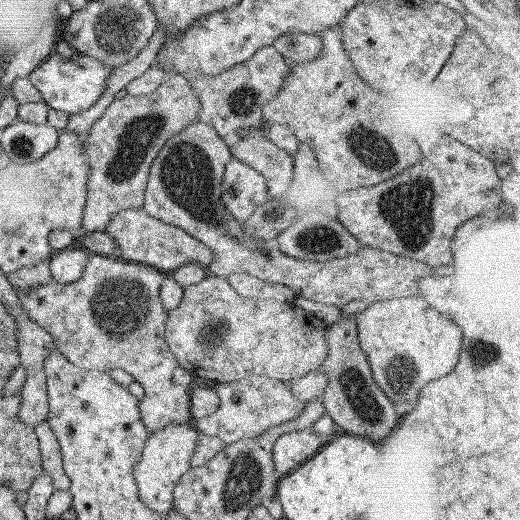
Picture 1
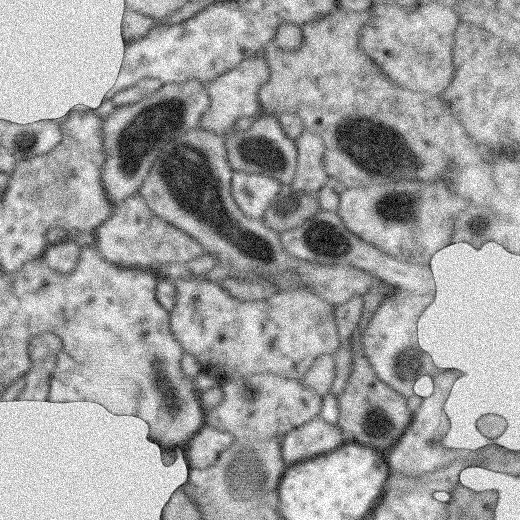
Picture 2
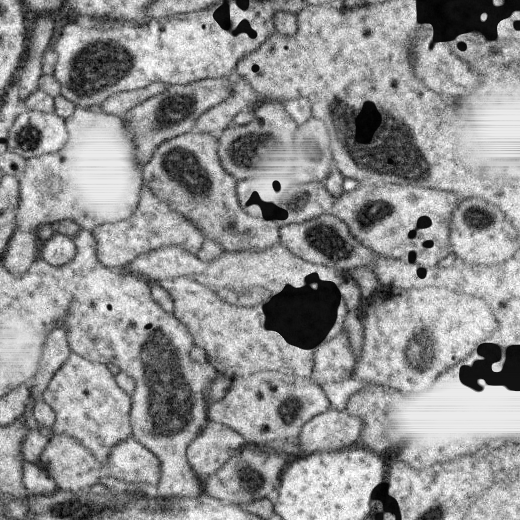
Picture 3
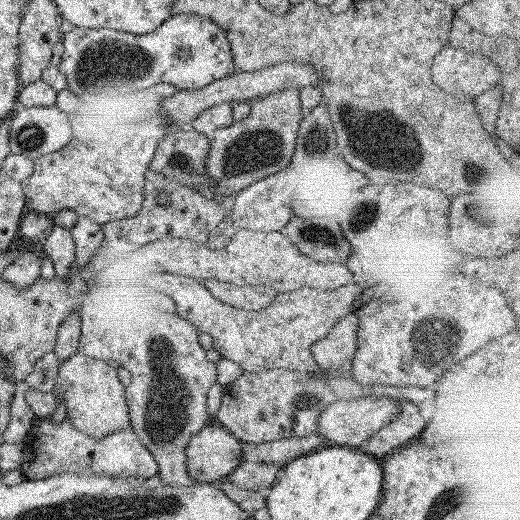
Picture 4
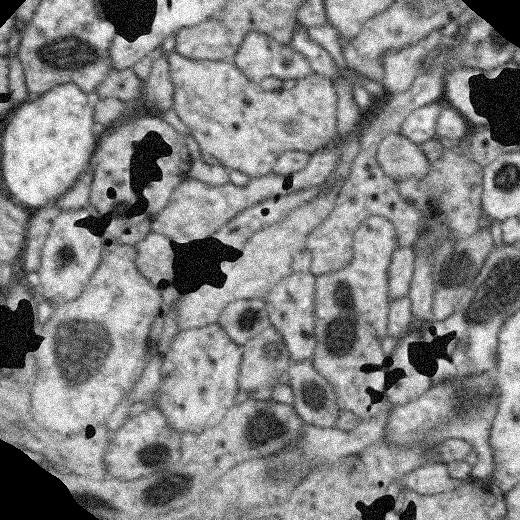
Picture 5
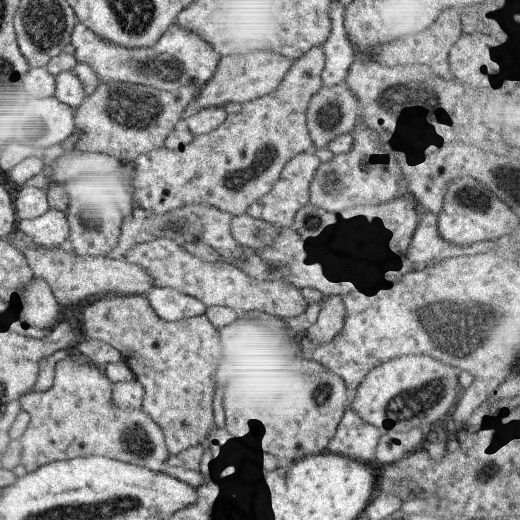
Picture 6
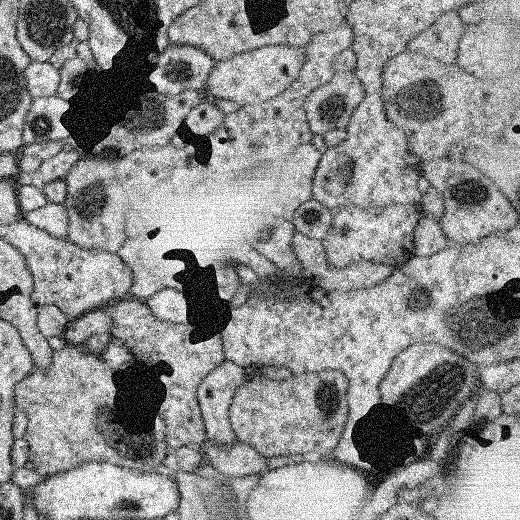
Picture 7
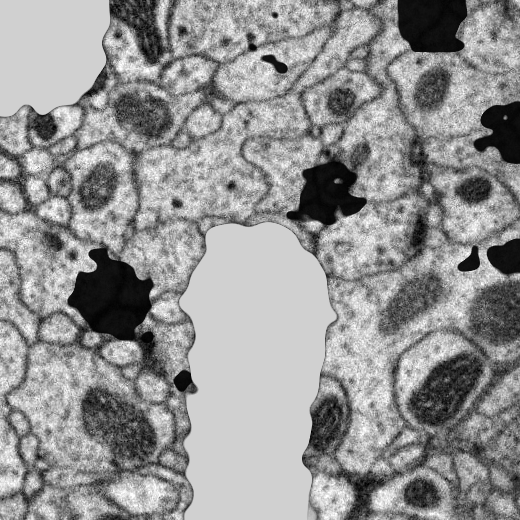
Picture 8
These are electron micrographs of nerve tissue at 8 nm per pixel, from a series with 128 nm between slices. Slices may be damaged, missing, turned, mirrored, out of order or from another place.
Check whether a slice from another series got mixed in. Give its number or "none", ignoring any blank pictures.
none

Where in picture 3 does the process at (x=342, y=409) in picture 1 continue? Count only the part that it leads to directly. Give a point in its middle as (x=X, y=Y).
(x=387, y=416)

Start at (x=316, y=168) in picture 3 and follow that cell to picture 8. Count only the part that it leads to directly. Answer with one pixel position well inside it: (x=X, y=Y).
(x=330, y=102)

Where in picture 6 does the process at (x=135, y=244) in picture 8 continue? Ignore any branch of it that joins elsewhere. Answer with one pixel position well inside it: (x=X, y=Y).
(x=215, y=284)

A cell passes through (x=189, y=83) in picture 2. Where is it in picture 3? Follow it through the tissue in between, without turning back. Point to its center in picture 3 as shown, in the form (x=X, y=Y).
(x=173, y=113)

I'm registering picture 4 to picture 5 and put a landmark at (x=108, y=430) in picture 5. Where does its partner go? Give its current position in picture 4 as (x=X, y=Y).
(x=488, y=258)

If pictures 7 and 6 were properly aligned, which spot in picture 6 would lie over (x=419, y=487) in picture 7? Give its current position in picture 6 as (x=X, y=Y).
(x=419, y=487)

